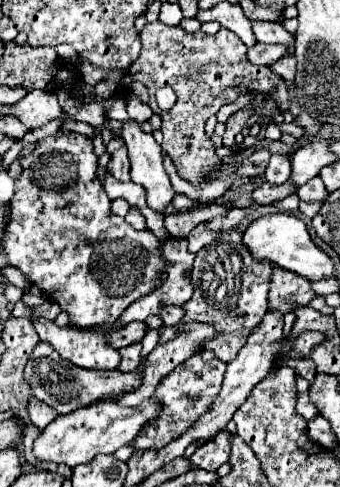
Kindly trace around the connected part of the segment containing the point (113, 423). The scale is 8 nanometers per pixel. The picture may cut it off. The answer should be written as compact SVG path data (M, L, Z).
M145 399L145 403L137 407L123 407L111 403L93 403L89 407L81 407L81 411L73 411L73 415L59 415L51 421L41 437L33 445L33 453L39 461L65 463L69 467L77 467L81 463L89 463L99 453L115 453L119 447L129 445L141 429L157 419L161 413L161 401Z

